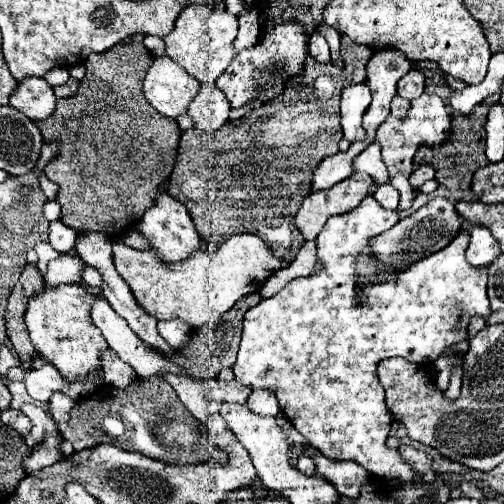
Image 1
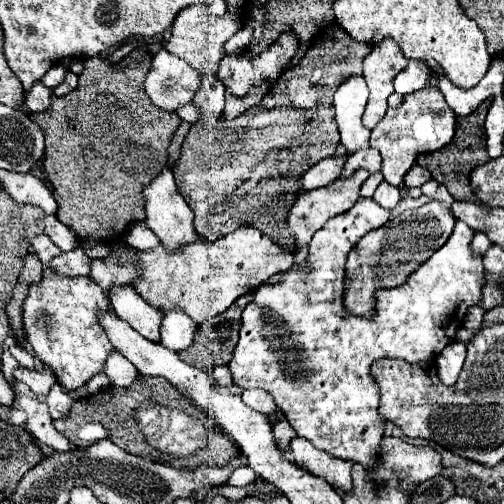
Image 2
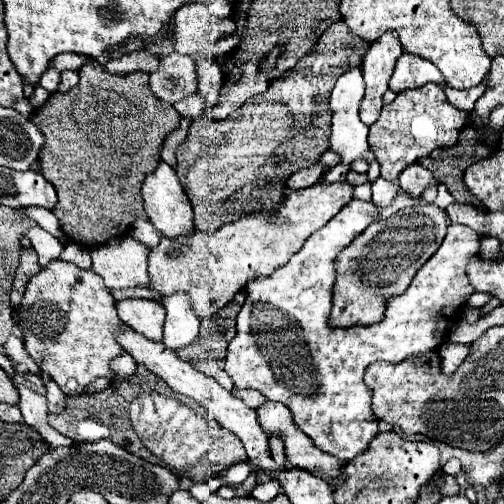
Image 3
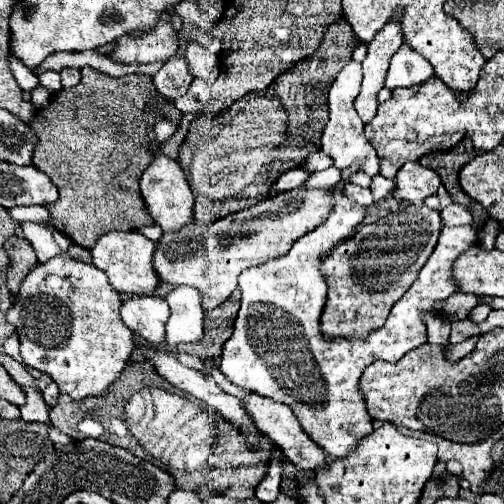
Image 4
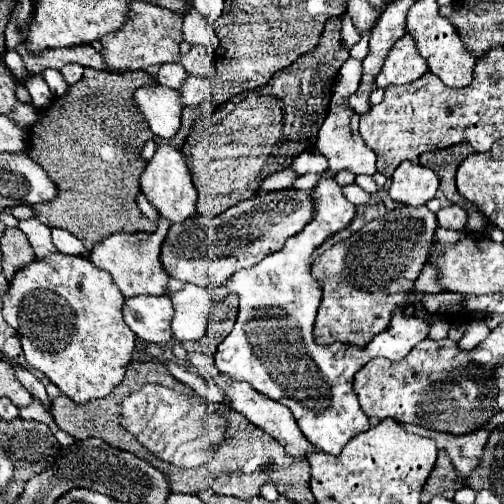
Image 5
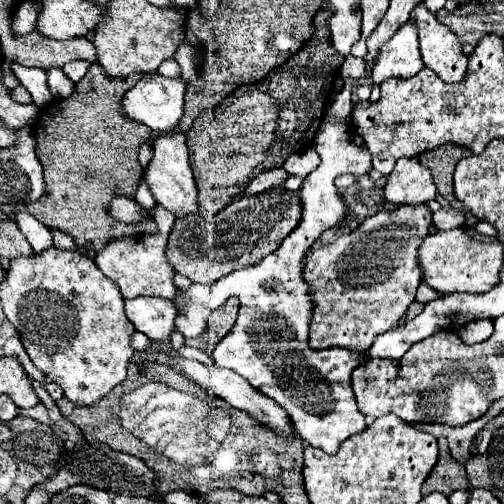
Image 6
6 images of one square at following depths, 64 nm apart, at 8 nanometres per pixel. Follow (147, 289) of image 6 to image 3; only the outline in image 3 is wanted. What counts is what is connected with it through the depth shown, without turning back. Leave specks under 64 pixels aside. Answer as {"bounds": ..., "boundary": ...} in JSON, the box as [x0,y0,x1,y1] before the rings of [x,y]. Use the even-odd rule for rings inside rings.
{"bounds":[92,236,150,290],"boundary":[[[112,236],[108,242],[92,248],[92,270],[98,272],[110,290],[142,288],[150,284],[148,276],[150,248],[132,236]]]}

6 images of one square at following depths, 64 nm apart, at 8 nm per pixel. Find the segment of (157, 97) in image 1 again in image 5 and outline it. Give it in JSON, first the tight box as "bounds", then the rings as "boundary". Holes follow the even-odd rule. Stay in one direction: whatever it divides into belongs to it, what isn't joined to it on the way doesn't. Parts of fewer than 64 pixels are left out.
{"bounds":[156,62,186,90],"boundary":[[[172,62],[172,64],[162,64],[160,70],[158,70],[158,76],[156,80],[168,88],[176,88],[180,90],[182,84],[184,84],[184,78],[186,78],[186,70],[180,62]]]}

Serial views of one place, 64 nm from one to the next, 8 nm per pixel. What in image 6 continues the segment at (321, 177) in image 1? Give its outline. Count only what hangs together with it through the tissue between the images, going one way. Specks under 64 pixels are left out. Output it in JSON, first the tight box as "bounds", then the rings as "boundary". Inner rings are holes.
{"bounds":[244,168,288,194],"boundary":[[[282,168],[262,170],[262,172],[258,172],[254,178],[248,180],[248,184],[244,186],[244,192],[248,192],[248,194],[264,192],[264,190],[268,190],[268,188],[276,188],[276,186],[280,186],[286,178],[288,178],[288,174],[286,174]]]}

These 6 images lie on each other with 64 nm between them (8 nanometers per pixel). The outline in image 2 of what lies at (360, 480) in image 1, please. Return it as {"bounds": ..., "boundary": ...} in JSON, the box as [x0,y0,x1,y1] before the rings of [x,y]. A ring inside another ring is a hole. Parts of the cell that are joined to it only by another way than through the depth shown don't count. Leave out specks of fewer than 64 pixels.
{"bounds":[288,436,352,492],"boundary":[[[296,436],[290,440],[288,446],[294,464],[302,466],[304,470],[312,472],[314,476],[320,476],[328,480],[332,486],[336,486],[342,492],[350,492],[352,478],[350,478],[350,462],[342,458],[334,458],[318,448],[314,448],[306,438]]]}

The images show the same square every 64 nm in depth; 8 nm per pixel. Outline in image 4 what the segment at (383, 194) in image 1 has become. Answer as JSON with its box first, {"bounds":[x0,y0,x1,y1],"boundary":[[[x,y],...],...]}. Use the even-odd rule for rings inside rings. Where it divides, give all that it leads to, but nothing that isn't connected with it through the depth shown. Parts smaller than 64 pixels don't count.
{"bounds":[370,174,394,200],"boundary":[[[378,174],[372,178],[372,184],[370,184],[370,190],[374,194],[374,200],[384,200],[394,188],[394,180],[386,180],[384,176],[378,178]]]}

